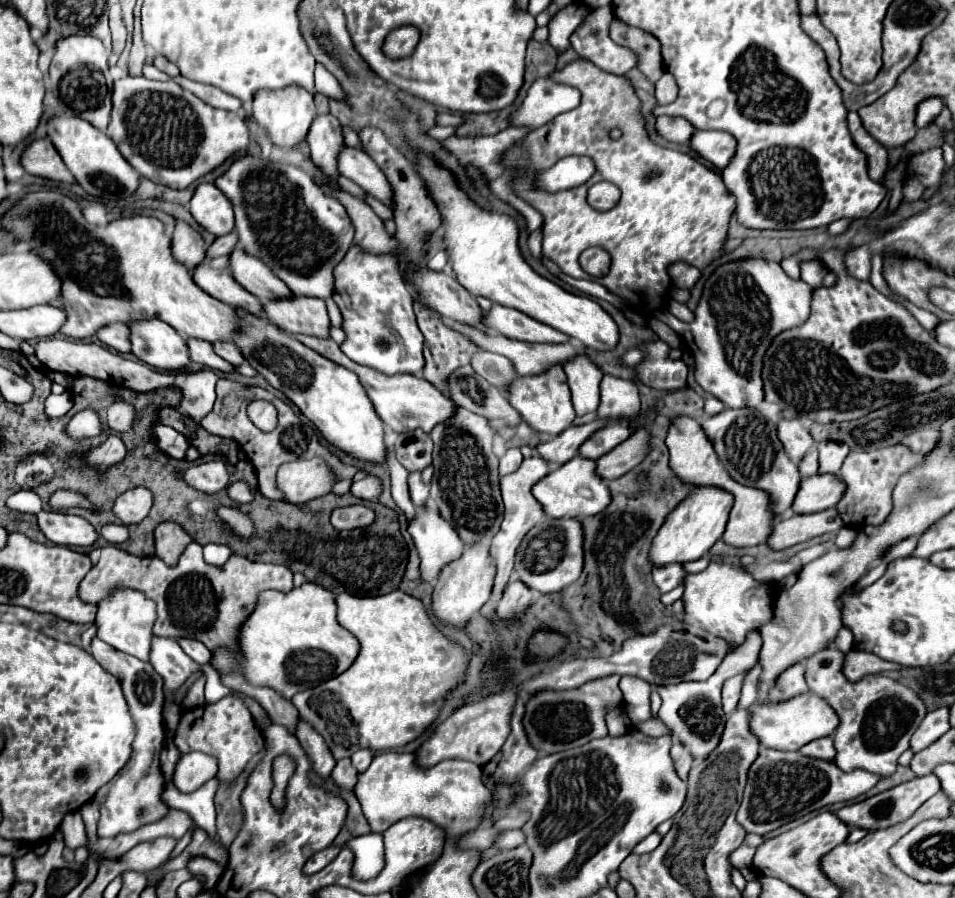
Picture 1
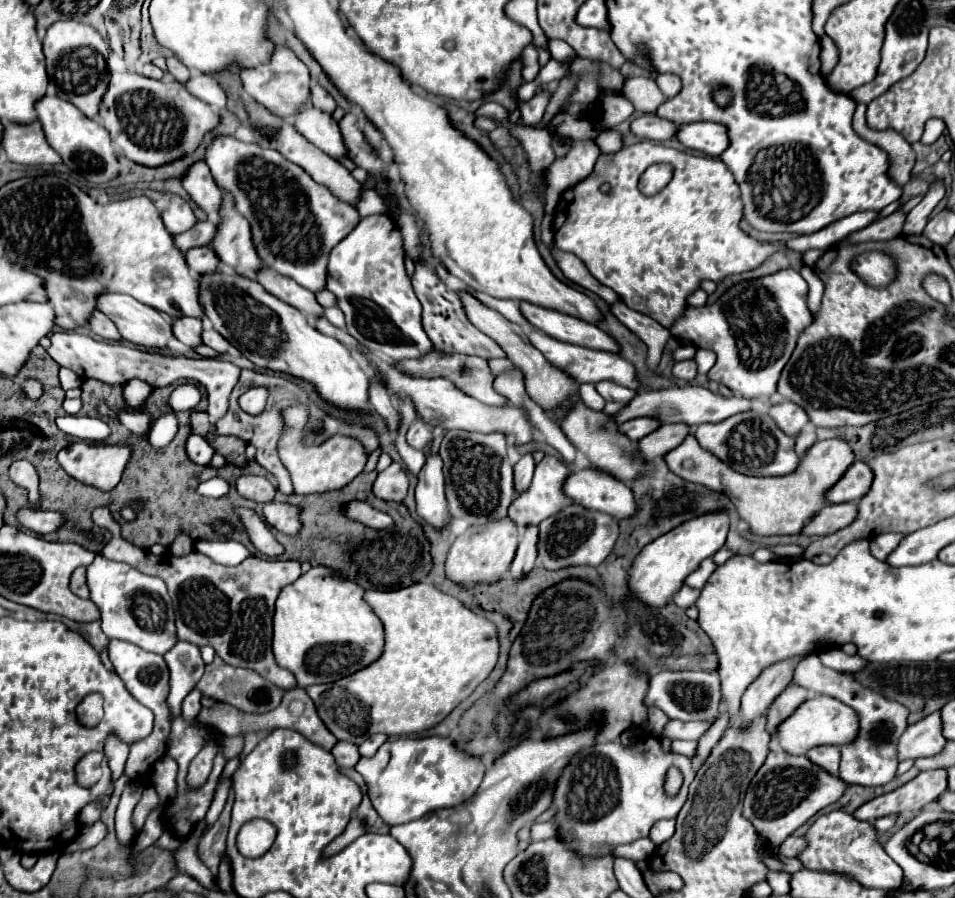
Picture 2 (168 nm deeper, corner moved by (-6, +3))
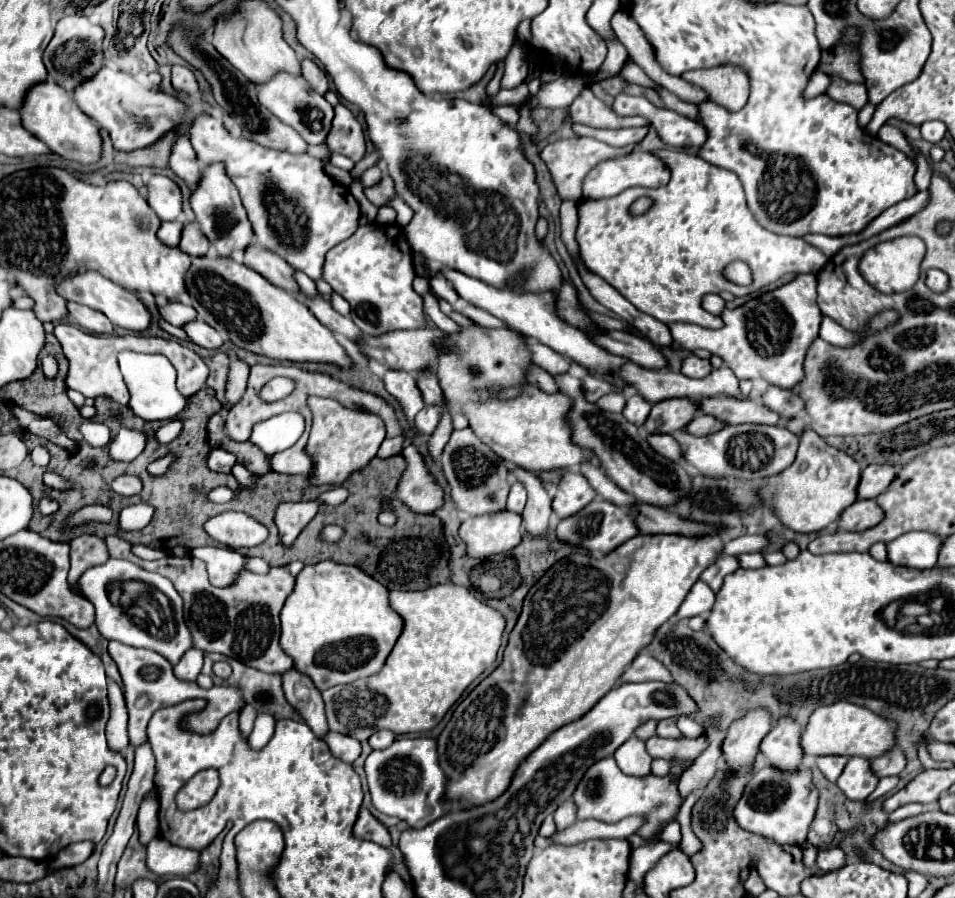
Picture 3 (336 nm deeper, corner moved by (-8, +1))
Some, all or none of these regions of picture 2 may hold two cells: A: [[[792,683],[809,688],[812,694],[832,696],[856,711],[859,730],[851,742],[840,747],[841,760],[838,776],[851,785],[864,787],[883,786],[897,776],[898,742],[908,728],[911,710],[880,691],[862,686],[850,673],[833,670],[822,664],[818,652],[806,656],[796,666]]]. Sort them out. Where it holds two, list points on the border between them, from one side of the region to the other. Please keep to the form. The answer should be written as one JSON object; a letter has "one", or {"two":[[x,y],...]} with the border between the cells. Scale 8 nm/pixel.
{"A":"one"}

